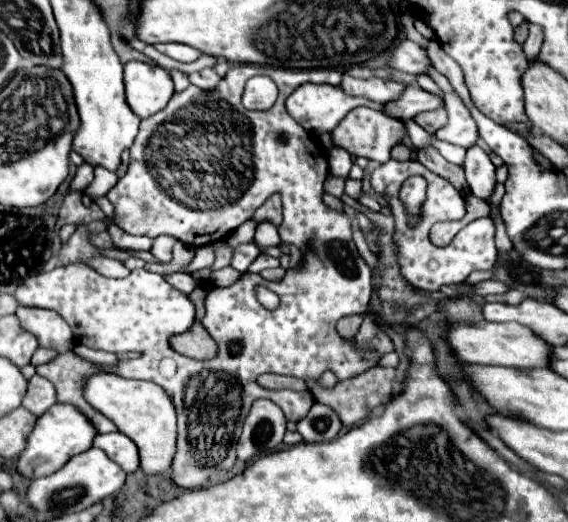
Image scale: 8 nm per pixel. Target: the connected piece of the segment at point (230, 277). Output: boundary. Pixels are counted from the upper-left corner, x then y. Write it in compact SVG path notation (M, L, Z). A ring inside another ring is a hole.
M223 267L223 269L219 269L219 271L213 271L211 283L213 283L213 285L219 285L219 287L227 287L227 285L233 285L235 281L239 281L243 275L245 275L245 273L239 273L239 271L231 269L231 267Z

